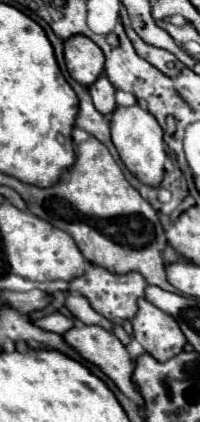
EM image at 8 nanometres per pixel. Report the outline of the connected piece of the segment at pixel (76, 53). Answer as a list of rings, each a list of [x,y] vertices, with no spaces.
[[[73,35],[65,41],[65,63],[69,75],[89,87],[103,75],[105,55],[89,37]]]

